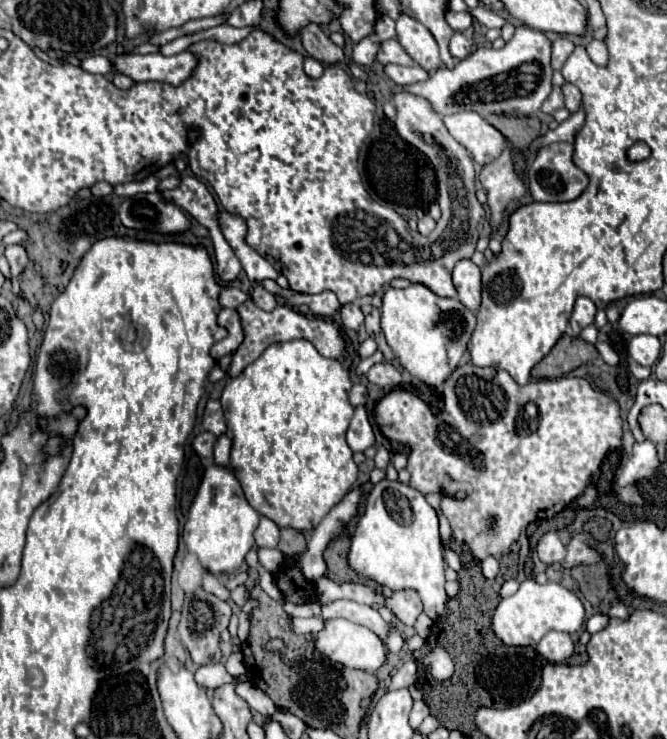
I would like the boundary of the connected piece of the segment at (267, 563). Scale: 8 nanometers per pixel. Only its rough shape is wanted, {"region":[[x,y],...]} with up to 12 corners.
{"region":[[259,548],[259,562],[277,574],[283,566],[283,552]]}

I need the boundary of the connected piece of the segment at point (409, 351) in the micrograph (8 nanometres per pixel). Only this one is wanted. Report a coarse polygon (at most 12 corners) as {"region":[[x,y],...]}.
{"region":[[423,284],[385,292],[381,328],[399,364],[439,386],[475,316]]}

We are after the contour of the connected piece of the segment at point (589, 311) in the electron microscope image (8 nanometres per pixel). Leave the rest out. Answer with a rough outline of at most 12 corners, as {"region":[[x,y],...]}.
{"region":[[585,296],[577,298],[571,330],[577,336],[585,326],[593,324],[595,304]]}

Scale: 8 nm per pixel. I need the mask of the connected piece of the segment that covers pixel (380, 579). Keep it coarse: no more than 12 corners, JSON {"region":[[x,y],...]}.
{"region":[[381,480],[347,564],[445,612],[439,520],[421,492]]}

